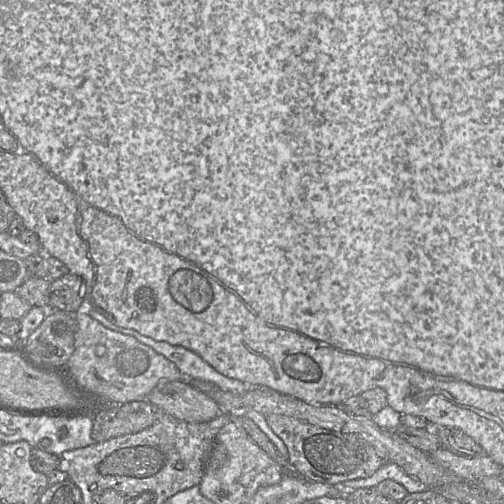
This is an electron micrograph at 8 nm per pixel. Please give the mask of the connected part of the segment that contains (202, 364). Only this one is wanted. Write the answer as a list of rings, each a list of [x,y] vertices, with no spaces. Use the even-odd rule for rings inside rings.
[[[85,306],[84,310],[104,327],[125,335],[130,335],[142,344],[151,347],[157,353],[166,357],[175,364],[183,375],[183,378],[194,378],[195,380],[208,381],[217,385],[222,390],[232,392],[234,394],[243,394],[248,389],[252,388],[240,380],[229,378],[221,374],[197,353],[187,348],[172,345],[164,341],[156,341],[138,333],[134,329],[117,326],[105,316],[100,314],[97,310],[93,309],[93,307]]]

